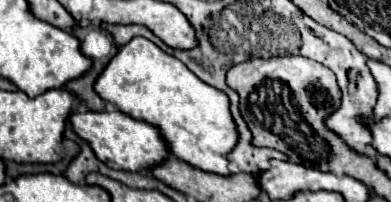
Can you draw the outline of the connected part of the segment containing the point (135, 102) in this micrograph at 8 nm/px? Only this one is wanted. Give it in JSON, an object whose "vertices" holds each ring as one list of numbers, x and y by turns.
{"vertices":[[132,38,118,50,96,80,96,92,132,118,150,122,162,130,170,154,206,172,230,176,228,154,238,144,238,128,224,92,204,84,176,56,166,54,146,38]]}

